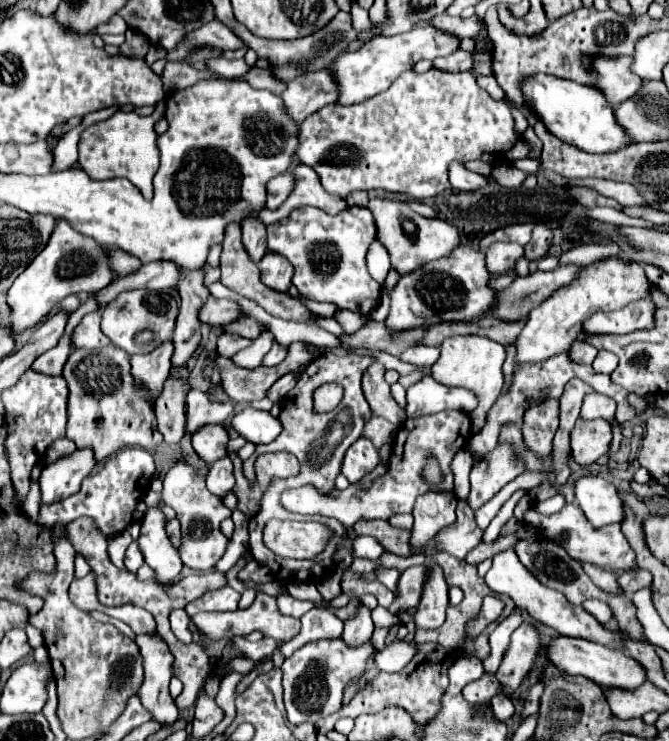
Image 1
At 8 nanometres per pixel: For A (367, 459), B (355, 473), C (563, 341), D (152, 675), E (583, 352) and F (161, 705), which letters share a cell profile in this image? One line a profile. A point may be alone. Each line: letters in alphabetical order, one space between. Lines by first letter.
A B
C
D F
E

